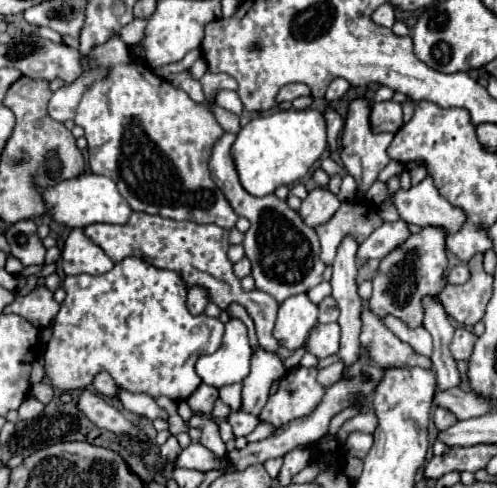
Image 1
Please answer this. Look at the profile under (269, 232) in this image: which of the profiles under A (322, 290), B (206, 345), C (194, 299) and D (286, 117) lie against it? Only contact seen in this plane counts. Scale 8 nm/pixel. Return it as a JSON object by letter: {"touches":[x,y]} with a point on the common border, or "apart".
{"A":{"touches":[314,286]},"B":"apart","C":"apart","D":{"touches":[239,175]}}

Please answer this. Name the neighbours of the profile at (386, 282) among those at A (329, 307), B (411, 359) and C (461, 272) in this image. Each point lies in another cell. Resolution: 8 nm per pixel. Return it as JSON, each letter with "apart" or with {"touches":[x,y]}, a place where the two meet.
{"A":"apart","B":{"touches":[375,313]},"C":{"touches":[445,274]}}

